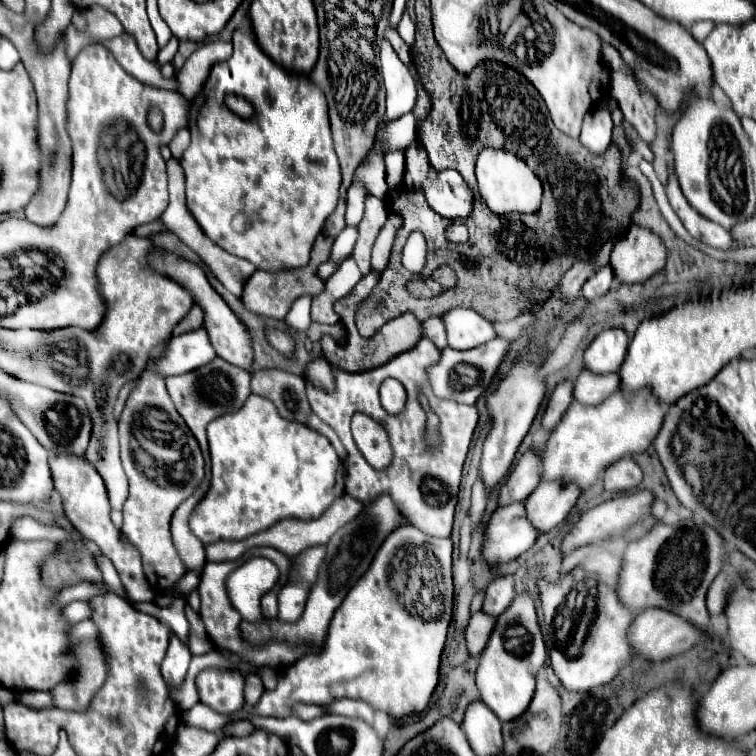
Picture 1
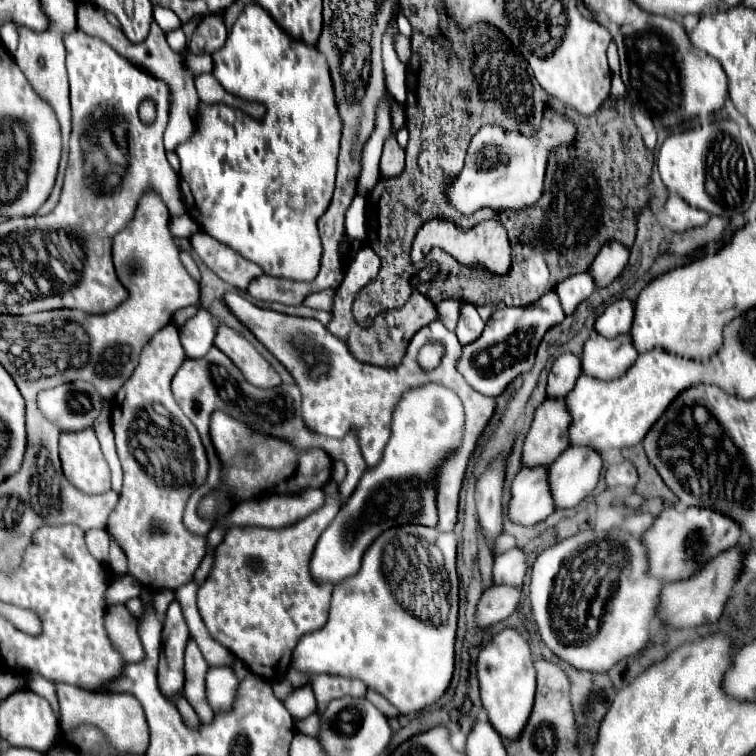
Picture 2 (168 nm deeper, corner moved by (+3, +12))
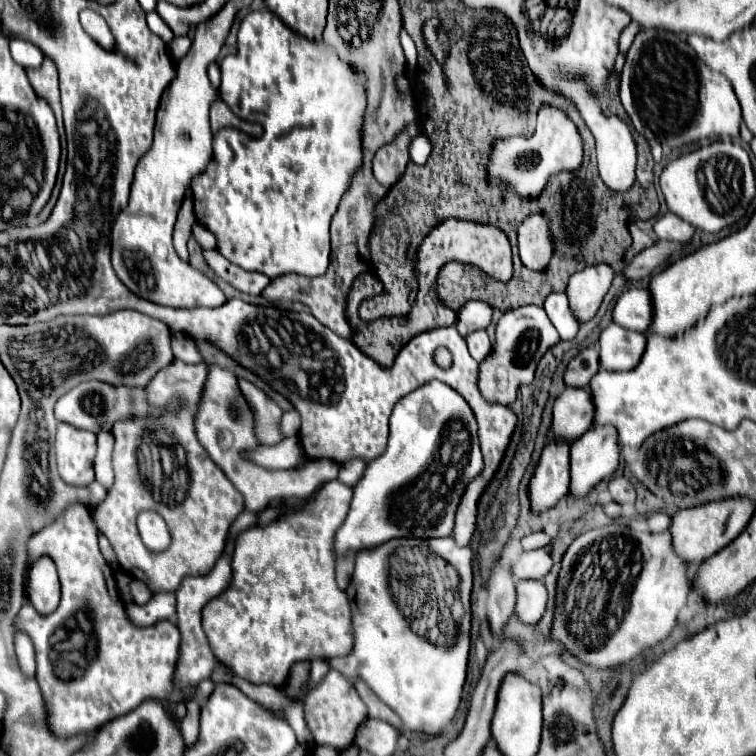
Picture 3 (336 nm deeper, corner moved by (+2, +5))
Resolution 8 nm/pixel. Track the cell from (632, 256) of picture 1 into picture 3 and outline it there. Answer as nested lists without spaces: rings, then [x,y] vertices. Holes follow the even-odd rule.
[[[607,263],[585,267],[583,271],[571,275],[567,285],[567,295],[573,313],[581,323],[589,321],[597,313],[605,293],[611,287],[613,277],[615,277],[615,269]]]

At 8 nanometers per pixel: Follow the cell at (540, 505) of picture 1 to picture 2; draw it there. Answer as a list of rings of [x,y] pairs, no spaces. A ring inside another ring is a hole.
[[[572,446],[550,464],[550,488],[556,508],[578,506],[598,484],[600,454],[590,446]]]

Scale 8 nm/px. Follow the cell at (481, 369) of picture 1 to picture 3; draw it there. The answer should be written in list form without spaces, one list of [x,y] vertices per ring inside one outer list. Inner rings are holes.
[[[525,305],[525,307],[517,307],[517,309],[503,313],[497,323],[493,351],[479,365],[477,387],[479,387],[481,395],[489,403],[511,405],[517,397],[519,387],[533,383],[539,359],[545,355],[545,351],[549,347],[553,347],[559,341],[561,341],[559,333],[555,331],[553,323],[547,319],[547,313],[543,311],[543,307]]]

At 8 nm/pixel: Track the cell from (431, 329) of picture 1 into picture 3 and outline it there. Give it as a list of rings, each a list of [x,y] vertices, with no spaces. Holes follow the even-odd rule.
[[[471,301],[471,303],[465,303],[459,311],[457,311],[457,321],[455,321],[455,327],[459,331],[459,335],[469,335],[471,331],[477,331],[477,329],[485,329],[491,321],[491,313],[493,309],[483,303],[483,301]]]

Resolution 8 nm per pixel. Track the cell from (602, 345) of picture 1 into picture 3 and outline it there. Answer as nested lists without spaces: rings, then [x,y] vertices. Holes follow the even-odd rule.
[[[629,289],[619,297],[613,309],[613,321],[621,327],[643,333],[651,323],[651,309],[649,289]]]

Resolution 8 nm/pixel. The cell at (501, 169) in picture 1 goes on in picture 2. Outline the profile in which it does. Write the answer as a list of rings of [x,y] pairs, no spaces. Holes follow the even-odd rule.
[[[546,108],[542,126],[534,136],[522,136],[512,130],[488,124],[472,138],[462,174],[448,186],[448,200],[462,214],[474,214],[480,208],[528,208],[542,194],[544,172],[554,148],[574,144],[574,124],[554,108]]]

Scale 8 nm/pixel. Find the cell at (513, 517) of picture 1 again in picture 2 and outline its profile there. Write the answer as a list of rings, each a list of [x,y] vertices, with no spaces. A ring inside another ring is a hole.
[[[534,466],[534,468],[522,468],[512,484],[512,500],[508,506],[510,520],[522,526],[534,526],[542,520],[546,520],[554,512],[554,498],[548,484],[548,468],[546,466]]]

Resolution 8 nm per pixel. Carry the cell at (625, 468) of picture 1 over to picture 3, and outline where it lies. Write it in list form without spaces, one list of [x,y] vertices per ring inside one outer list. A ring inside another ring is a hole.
[[[613,477],[611,481],[609,481],[609,493],[611,493],[611,497],[617,501],[617,503],[621,503],[621,505],[627,505],[627,503],[635,503],[635,487],[633,487],[633,483],[627,479],[627,477]]]

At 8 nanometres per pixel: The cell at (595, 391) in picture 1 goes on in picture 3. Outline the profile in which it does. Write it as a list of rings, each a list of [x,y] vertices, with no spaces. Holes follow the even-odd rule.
[[[611,323],[599,337],[601,367],[607,371],[631,371],[645,351],[645,341],[643,333],[627,331]]]

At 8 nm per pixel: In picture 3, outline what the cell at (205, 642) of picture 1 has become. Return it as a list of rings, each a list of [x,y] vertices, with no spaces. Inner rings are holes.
[[[187,699],[185,705],[187,705],[187,715],[181,721],[181,729],[183,729],[185,743],[191,745],[199,733],[199,711],[201,711],[201,707],[199,707],[197,699]]]

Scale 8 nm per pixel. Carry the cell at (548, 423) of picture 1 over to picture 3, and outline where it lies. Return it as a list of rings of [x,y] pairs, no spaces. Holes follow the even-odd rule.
[[[591,349],[579,351],[575,355],[565,371],[565,385],[567,387],[577,387],[577,389],[587,389],[591,377],[599,371],[599,357]]]

